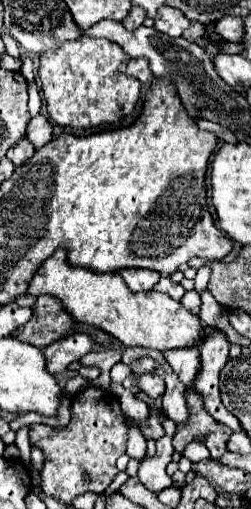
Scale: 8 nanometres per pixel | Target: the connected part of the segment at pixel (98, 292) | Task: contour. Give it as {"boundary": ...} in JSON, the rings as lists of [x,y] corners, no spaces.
{"boundary":[[[57,248],[49,260],[37,270],[37,276],[29,282],[29,296],[57,296],[65,312],[69,312],[77,322],[89,324],[115,336],[125,346],[141,346],[155,350],[171,350],[193,346],[203,334],[199,316],[187,312],[177,300],[161,292],[131,292],[125,280],[117,272],[89,272],[89,268],[73,268],[65,260],[65,248]]]}

